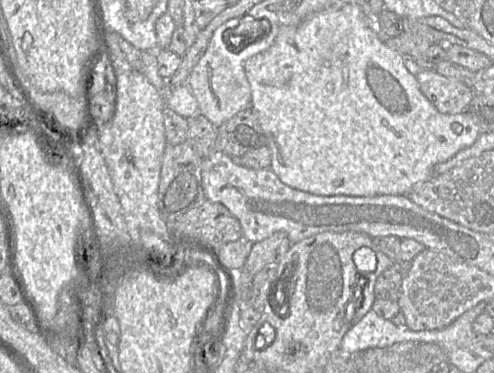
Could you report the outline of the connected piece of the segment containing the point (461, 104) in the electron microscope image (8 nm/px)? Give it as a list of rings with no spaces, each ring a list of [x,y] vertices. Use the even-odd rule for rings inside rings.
[[[421,70],[415,78],[422,94],[442,114],[464,112],[474,96],[472,89],[465,84],[434,70]]]

